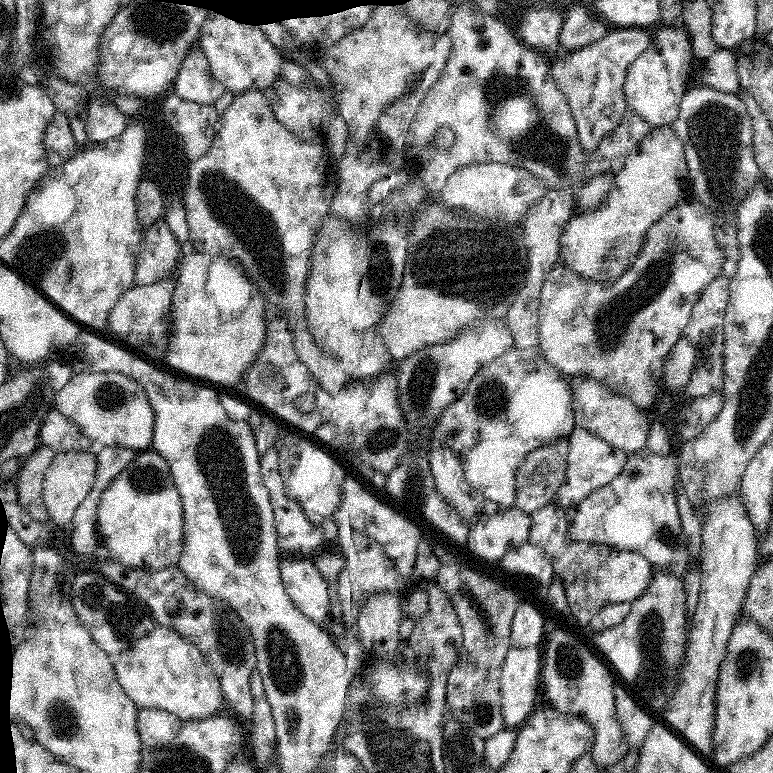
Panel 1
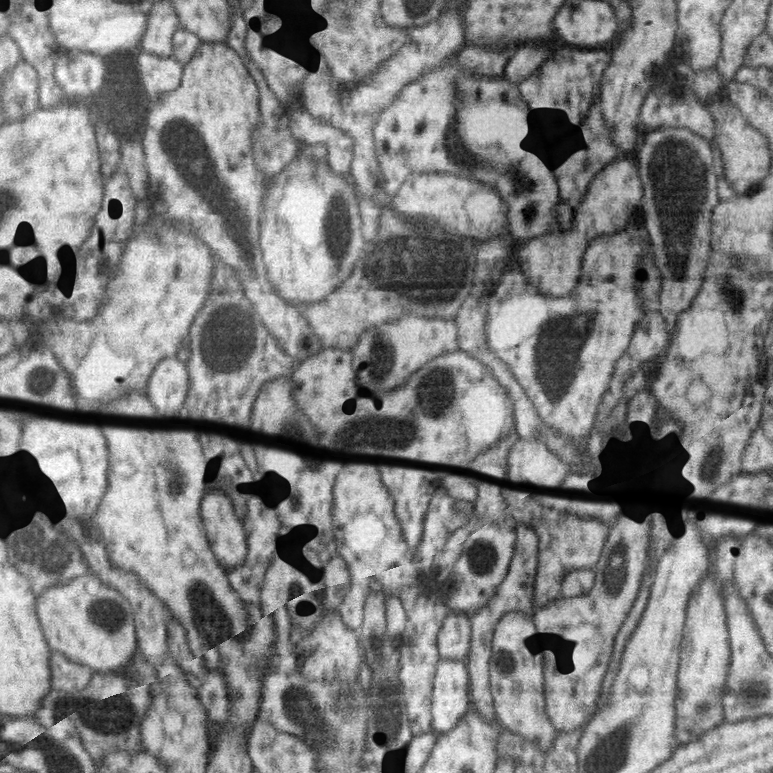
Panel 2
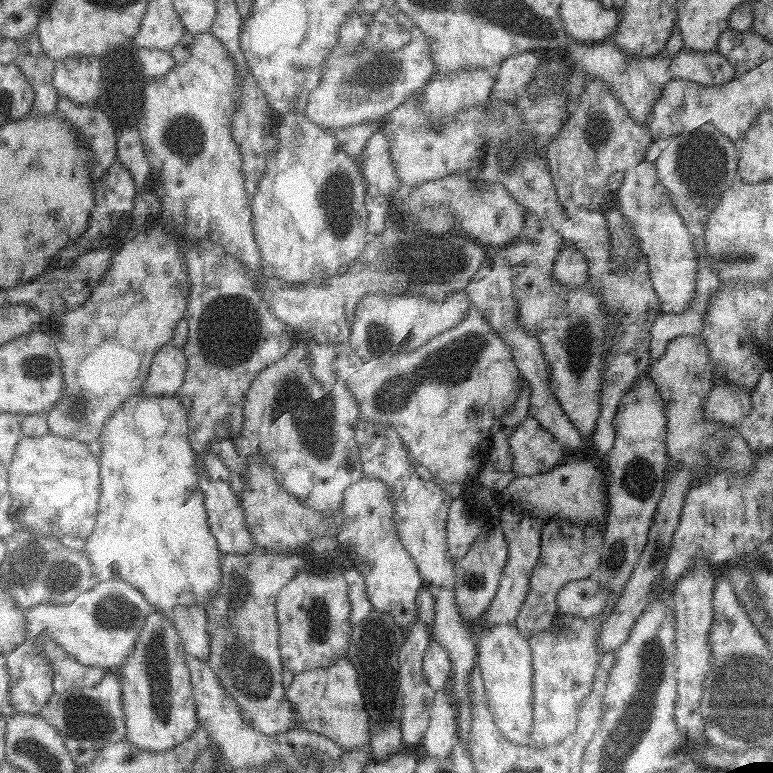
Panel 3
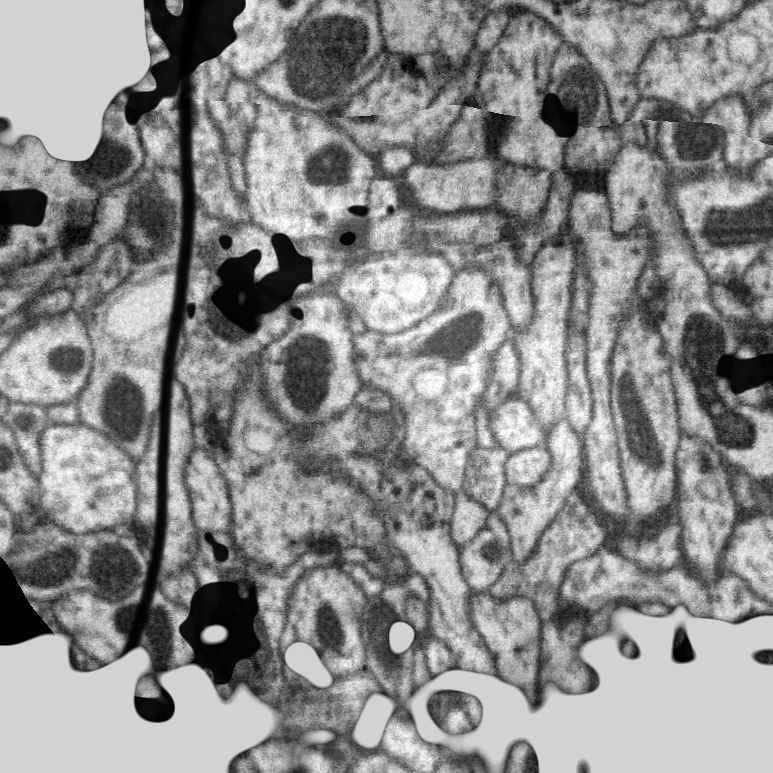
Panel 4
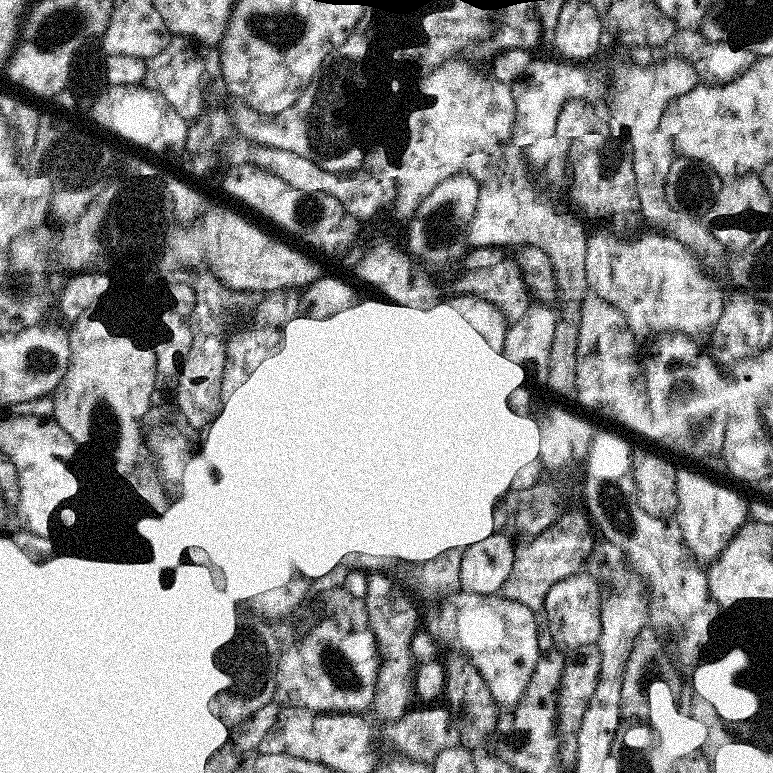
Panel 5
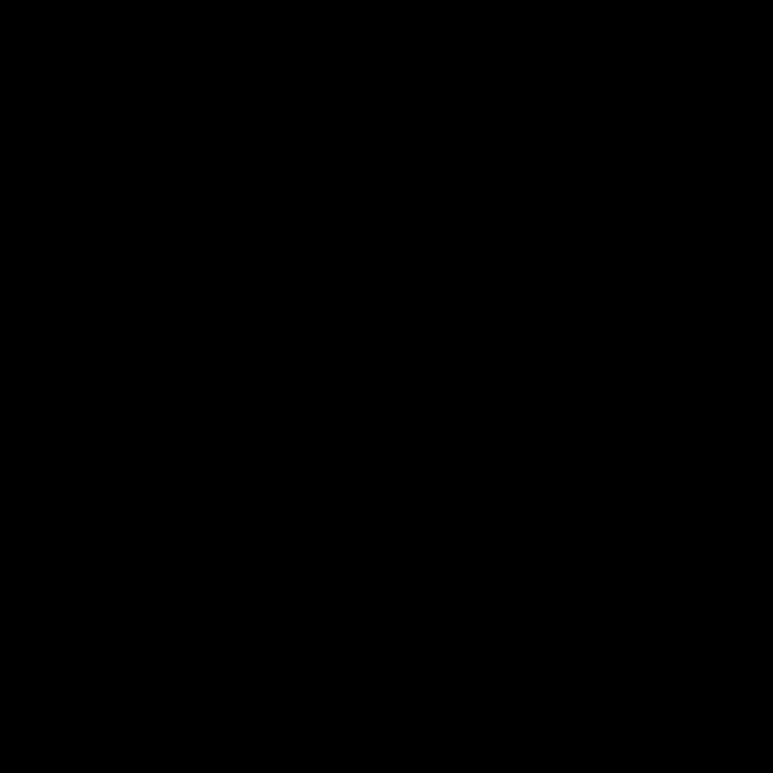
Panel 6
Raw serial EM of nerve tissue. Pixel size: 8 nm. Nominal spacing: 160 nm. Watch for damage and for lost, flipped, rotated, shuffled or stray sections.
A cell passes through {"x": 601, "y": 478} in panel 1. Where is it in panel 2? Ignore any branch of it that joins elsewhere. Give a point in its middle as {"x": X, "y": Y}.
{"x": 532, "y": 471}

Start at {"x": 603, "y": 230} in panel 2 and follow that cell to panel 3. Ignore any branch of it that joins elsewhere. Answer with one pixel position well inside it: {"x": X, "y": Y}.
{"x": 570, "y": 268}

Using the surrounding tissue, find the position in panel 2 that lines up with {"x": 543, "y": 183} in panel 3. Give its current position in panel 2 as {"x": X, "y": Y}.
{"x": 540, "y": 189}

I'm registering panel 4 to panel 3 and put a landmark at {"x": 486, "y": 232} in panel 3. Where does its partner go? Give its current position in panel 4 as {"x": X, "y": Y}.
{"x": 498, "y": 198}

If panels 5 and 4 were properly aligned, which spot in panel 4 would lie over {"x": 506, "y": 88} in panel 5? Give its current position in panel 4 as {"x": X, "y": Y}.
{"x": 492, "y": 41}

